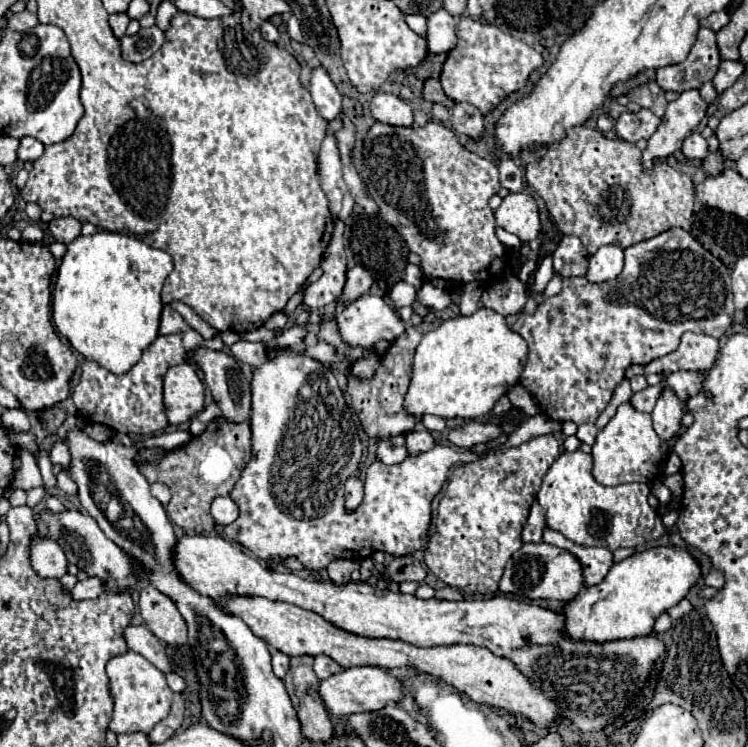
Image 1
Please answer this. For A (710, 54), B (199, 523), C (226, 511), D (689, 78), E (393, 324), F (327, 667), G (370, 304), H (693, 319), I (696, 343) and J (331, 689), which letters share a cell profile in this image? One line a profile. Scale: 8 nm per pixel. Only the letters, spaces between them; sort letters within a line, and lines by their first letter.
A D
B
C
E G
F
H
I
J

